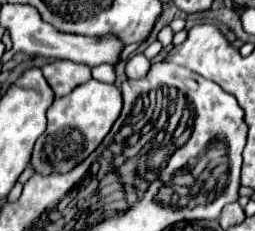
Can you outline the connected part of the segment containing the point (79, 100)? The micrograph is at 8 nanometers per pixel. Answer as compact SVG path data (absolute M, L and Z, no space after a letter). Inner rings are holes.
M90 79L88 83L68 93L66 97L56 99L46 113L48 127L38 137L30 157L30 167L34 169L34 173L52 175L56 171L58 173L72 171L72 167L80 165L90 153L96 151L96 147L112 129L120 111L122 111L120 89L116 89L116 85L100 83L96 79Z

